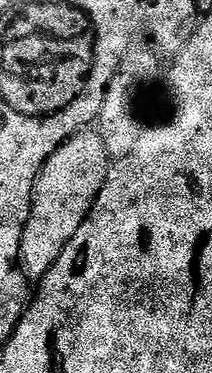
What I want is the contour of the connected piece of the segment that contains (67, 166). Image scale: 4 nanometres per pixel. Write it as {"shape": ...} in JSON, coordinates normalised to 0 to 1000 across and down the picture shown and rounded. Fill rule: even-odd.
{"shape":[[[434,346],[335,362],[198,442],[189,472],[170,477],[170,504],[151,509],[151,568],[104,625],[85,708],[142,753],[203,748],[255,700],[292,689],[292,668],[330,657],[330,635],[387,614],[500,485],[514,445],[500,389],[481,389],[481,367]]]}

